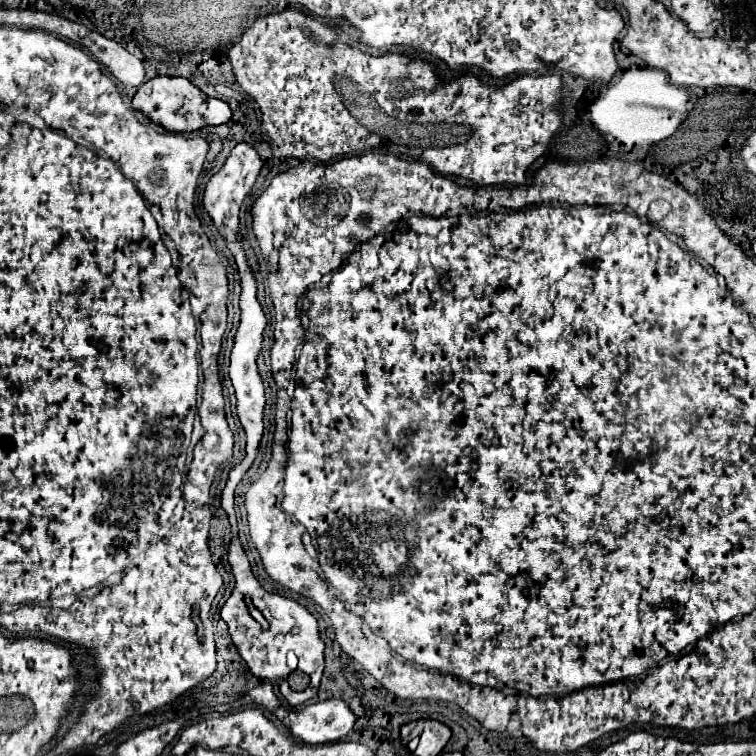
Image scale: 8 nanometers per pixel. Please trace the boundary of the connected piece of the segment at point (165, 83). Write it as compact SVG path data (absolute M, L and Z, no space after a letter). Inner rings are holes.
M157 76L137 88L133 108L145 114L153 124L163 126L169 132L193 132L205 126L219 126L231 120L231 108L217 98L209 98L203 90L193 86L185 78Z

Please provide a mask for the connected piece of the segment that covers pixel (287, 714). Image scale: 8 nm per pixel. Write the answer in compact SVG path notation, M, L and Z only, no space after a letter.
M325 700L305 706L301 710L289 710L279 706L273 714L287 726L287 730L305 744L331 744L345 738L353 724L355 714L343 700Z

